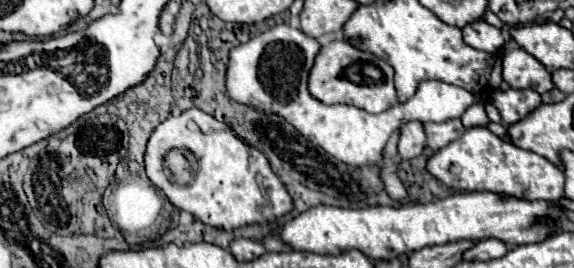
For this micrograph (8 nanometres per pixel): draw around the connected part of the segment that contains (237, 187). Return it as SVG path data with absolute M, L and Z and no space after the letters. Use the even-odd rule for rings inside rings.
M189 108L179 116L169 116L155 128L147 144L145 168L149 180L165 192L175 208L187 210L199 222L227 232L239 226L275 222L279 216L293 210L293 198L271 170L271 164L267 166L267 158L255 148L251 152L251 148L225 122L219 122L197 108ZM173 148L187 148L195 154L199 168L191 184L173 184L165 176L165 156Z

